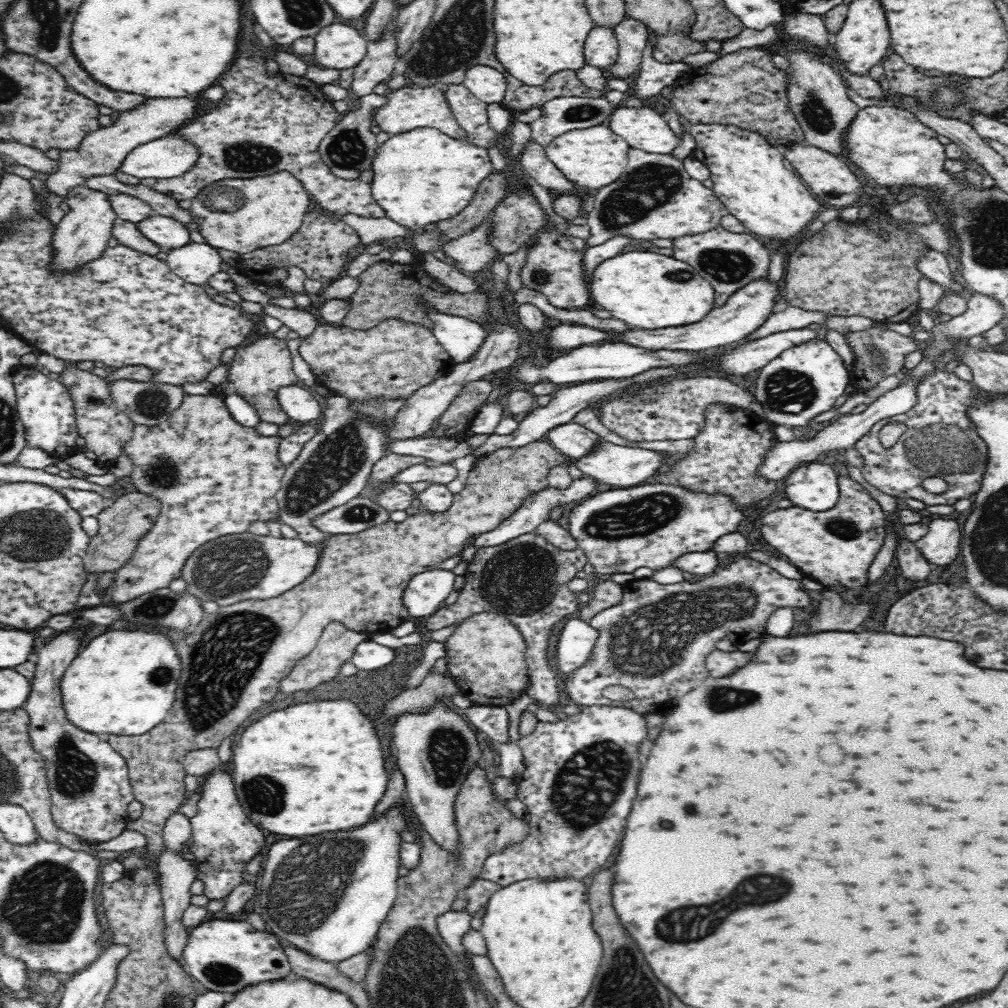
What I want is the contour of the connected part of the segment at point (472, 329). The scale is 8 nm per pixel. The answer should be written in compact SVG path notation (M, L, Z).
M426 301L421 304L421 308L434 323L435 338L448 351L455 364L468 362L472 356L478 354L480 346L484 346L484 340L488 340L488 332L480 323L444 314Z

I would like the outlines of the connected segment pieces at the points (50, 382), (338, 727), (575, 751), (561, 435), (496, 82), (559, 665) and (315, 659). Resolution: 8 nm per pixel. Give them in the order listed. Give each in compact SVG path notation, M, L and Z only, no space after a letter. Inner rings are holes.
M27 366L13 375L19 418L25 428L28 447L41 448L65 458L77 450L79 430L76 424L75 407L60 379L50 379L35 367Z
M348 700L276 710L246 727L232 751L230 776L246 816L282 836L300 838L366 824L388 784L374 726Z
M619 703L612 705L588 705L587 707L583 707L580 713L572 716L568 715L568 718L564 718L564 720L558 719L556 722L538 721L531 734L520 737L517 741L524 755L525 767L520 774L514 776L515 782L518 785L517 798L524 802L528 809L524 818L529 829L528 838L526 838L524 842L520 842L520 844L508 846L508 848L504 848L502 852L496 852L496 854L488 856L484 861L480 878L496 883L500 885L500 887L506 887L527 879L542 879L546 881L548 879L557 880L570 877L570 879L582 881L586 876L594 876L599 870L611 864L611 860L618 849L618 844L620 844L623 839L626 819L628 818L628 813L630 813L632 802L636 796L636 782L639 782L638 776L640 776L640 770L642 770L642 762L638 760L636 754L639 754L638 746L640 742L646 738L647 734L648 729L642 714L634 712L633 709Z
M573 421L553 428L544 439L566 455L569 461L585 457L602 441L598 434Z
M476 65L468 68L462 84L487 104L502 103L507 88L505 75L489 66Z
M578 617L568 619L556 640L555 670L559 673L571 673L582 666L595 647L597 636L598 631L588 621Z
M334 622L328 624L320 635L316 646L303 659L298 660L296 666L292 668L290 674L281 679L280 688L282 692L298 692L298 690L312 690L340 674L340 667L350 659L356 650L356 646L361 642L368 641L370 635L365 632L356 632L344 627L344 625Z

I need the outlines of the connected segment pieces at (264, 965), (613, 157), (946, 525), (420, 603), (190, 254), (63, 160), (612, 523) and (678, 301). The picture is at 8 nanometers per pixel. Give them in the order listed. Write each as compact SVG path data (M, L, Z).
M213 919L189 930L183 967L209 991L231 996L250 984L284 978L291 971L284 949L276 935L254 929L247 921Z
M606 125L572 130L552 139L545 148L548 158L578 189L598 190L612 184L624 174L630 145Z
M939 517L932 519L927 533L913 542L929 563L944 566L958 558L961 538L958 521Z
M440 568L415 574L402 594L410 616L422 618L436 613L454 590L456 576L453 571Z
M194 242L171 249L165 261L181 279L202 286L207 284L212 275L220 272L223 262L215 248L206 243Z
M200 94L184 98L146 98L136 108L118 112L113 116L114 123L109 128L101 127L95 132L88 133L78 148L62 150L57 160L57 169L53 173L48 173L43 183L46 184L48 192L66 197L72 188L84 185L84 178L114 175L131 150L151 140L170 136L178 128L188 124L188 121L195 119L198 112L196 106L199 103Z
M646 482L630 488L603 488L588 496L587 500L572 508L568 528L595 572L618 574L632 573L642 566L660 570L672 566L672 562L683 554L706 552L720 536L736 532L742 518L744 514L740 505L728 495L706 495L702 491L688 491L680 485Z
M630 251L596 266L588 280L592 300L630 326L656 330L700 322L715 307L715 290L698 273L688 278L688 263L651 251Z

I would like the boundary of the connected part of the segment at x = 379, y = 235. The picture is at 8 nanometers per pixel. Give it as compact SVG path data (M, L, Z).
M350 213L343 214L341 219L356 231L364 246L382 240L382 238L386 240L415 233L410 228L404 227L386 216L384 218L366 218Z

